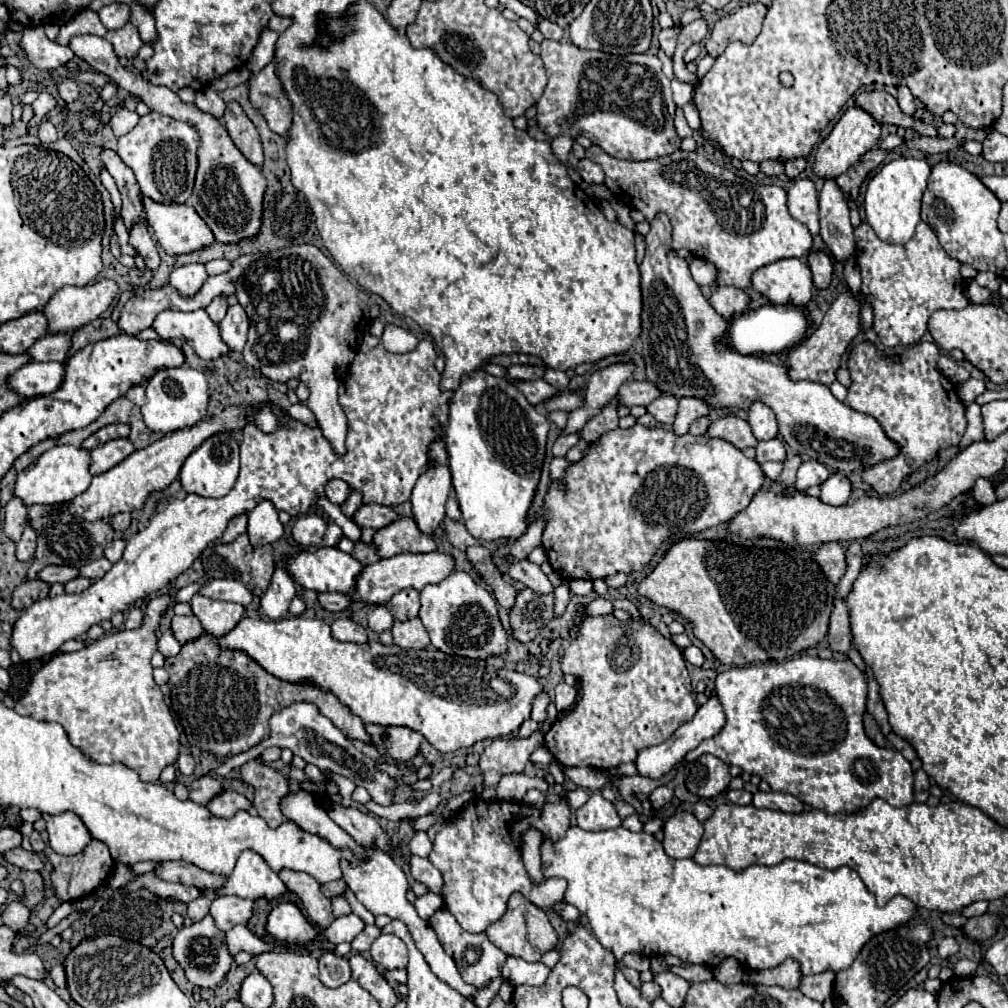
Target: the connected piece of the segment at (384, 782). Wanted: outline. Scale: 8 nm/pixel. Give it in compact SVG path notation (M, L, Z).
M292 702L290 706L284 706L284 708L276 710L270 716L268 724L270 724L270 736L266 740L262 740L258 746L250 748L248 752L232 756L224 764L224 768L218 772L220 776L224 776L226 770L240 768L248 760L258 758L264 748L278 746L278 748L292 750L296 756L304 758L308 764L318 766L322 772L334 772L334 774L340 774L340 776L346 776L346 778L354 780L356 786L364 786L372 794L374 802L378 802L382 806L392 804L394 790L384 790L384 786L392 786L392 778L384 778L384 774L376 774L376 762L372 758L364 756L360 750L356 750L348 742L348 738L342 734L342 730L338 730L330 718L326 718L324 714L320 714L320 710L318 710L316 704L312 704L312 702Z

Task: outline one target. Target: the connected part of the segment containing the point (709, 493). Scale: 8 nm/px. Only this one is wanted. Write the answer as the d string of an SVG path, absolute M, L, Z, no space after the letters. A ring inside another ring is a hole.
M636 424L628 430L622 430L622 428L616 428L616 430L610 430L610 432L604 432L594 444L588 444L584 456L570 464L566 468L566 474L564 478L558 482L550 482L548 486L548 492L544 496L544 504L542 504L542 512L544 512L544 534L542 534L542 546L546 550L546 556L550 558L550 564L554 568L554 572L560 576L560 578L584 578L584 580L596 580L596 578L608 578L608 576L614 576L618 572L624 572L624 574L630 574L630 572L638 572L638 570L644 570L650 560L654 558L656 550L660 548L660 544L668 538L674 538L674 536L686 536L686 534L696 534L696 532L702 532L706 528L712 528L720 522L728 522L728 518L732 518L732 514L738 514L740 510L744 510L744 506L748 506L748 502L752 500L752 494L756 494L756 490L760 490L760 486L764 484L764 472L760 470L760 464L756 460L750 460L746 458L736 446L732 446L728 440L722 440L722 438L706 438L706 436L692 436L690 432L688 434L674 434L672 430L666 430L666 428L648 428L648 426L642 426L642 424Z

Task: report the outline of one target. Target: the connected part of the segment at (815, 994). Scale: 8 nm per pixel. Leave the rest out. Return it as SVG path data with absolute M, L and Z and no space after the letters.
M826 970L826 972L820 972L820 974L812 974L812 976L806 976L802 980L802 986L800 990L812 998L812 1000L818 1000L818 1002L824 1002L826 998L830 998L832 994L832 984L834 984L834 972L832 970Z

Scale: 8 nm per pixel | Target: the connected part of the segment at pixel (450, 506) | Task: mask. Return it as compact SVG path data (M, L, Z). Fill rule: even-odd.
M450 490L450 496L448 496L448 504L446 504L446 516L450 520L460 520L460 508L458 508L458 500L456 500L456 494Z

